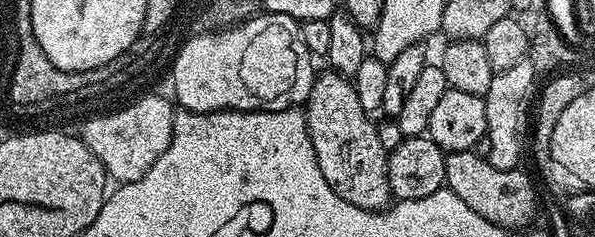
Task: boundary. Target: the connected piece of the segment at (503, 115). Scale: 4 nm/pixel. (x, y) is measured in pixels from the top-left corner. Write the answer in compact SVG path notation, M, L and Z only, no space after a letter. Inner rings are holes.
M526 60L519 64L511 64L511 68L498 70L494 73L491 88L487 88L487 92L483 95L487 112L487 143L489 142L487 157L491 164L495 164L495 168L516 170L522 165L521 149L527 146L527 139L531 134L531 115L535 110L535 95L539 90L537 78L539 78L538 71L534 70L531 61Z

